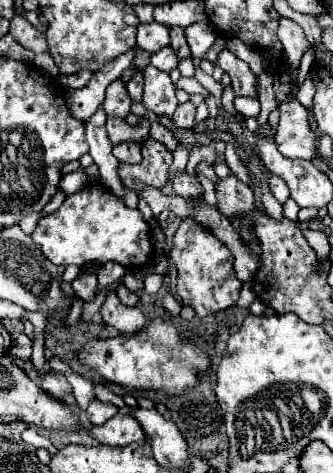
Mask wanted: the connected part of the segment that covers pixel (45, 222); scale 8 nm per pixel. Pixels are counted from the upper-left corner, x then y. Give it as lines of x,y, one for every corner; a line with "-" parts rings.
87,185
85,189
71,193
65,197
63,205
53,211
51,215
45,215
37,229
31,233
35,245
43,251
43,255
55,263
55,265
77,265
83,267
87,261
99,261
101,265
107,261
117,261
123,267
145,267
153,261
155,251
151,249
151,235
149,225
143,219
143,213
139,209
129,209
119,197
111,195
103,185

